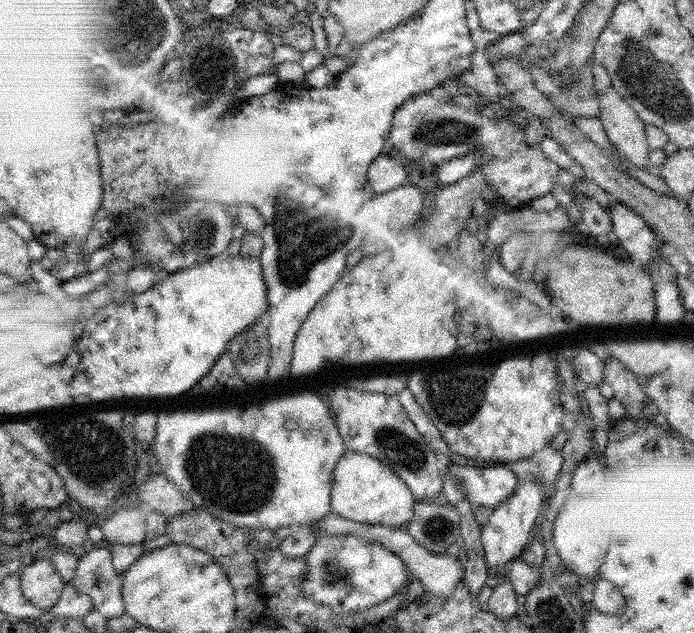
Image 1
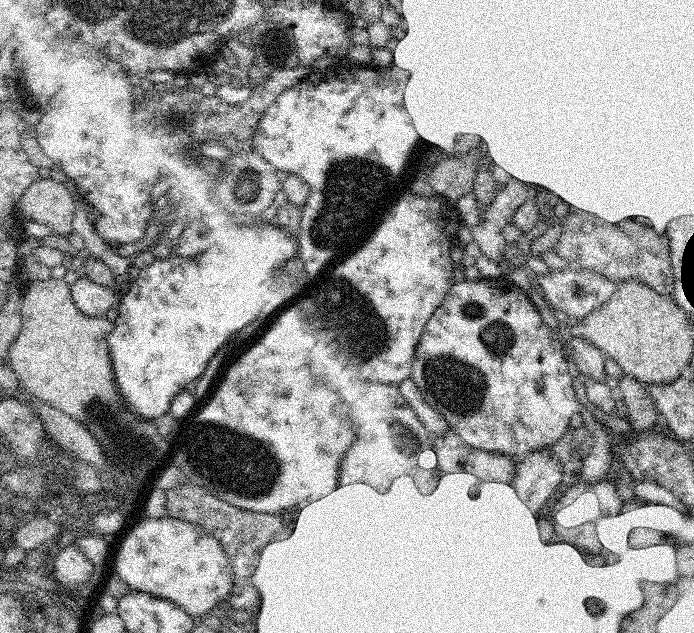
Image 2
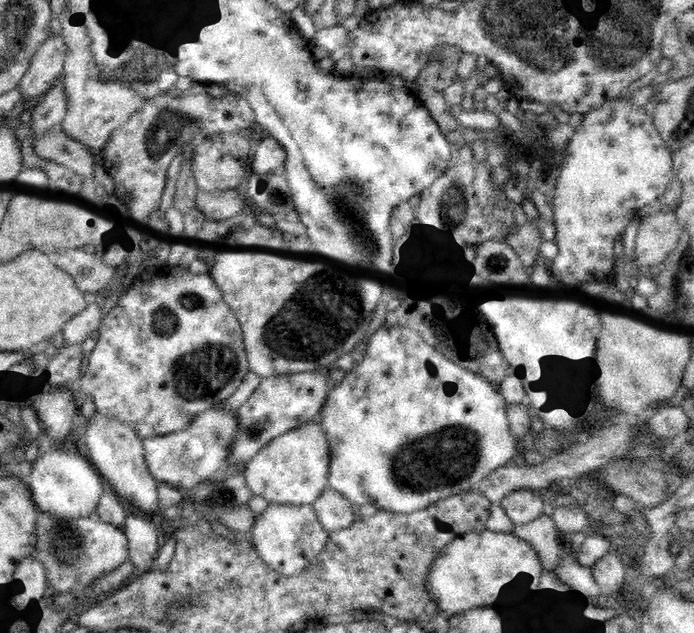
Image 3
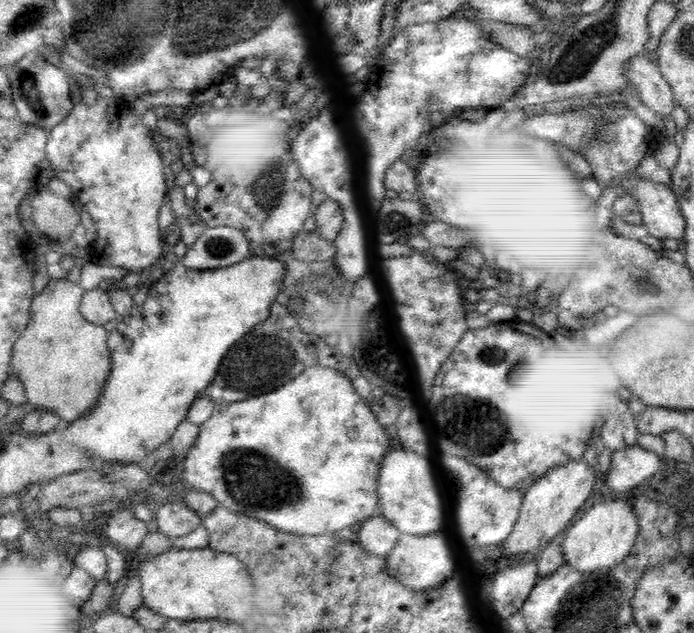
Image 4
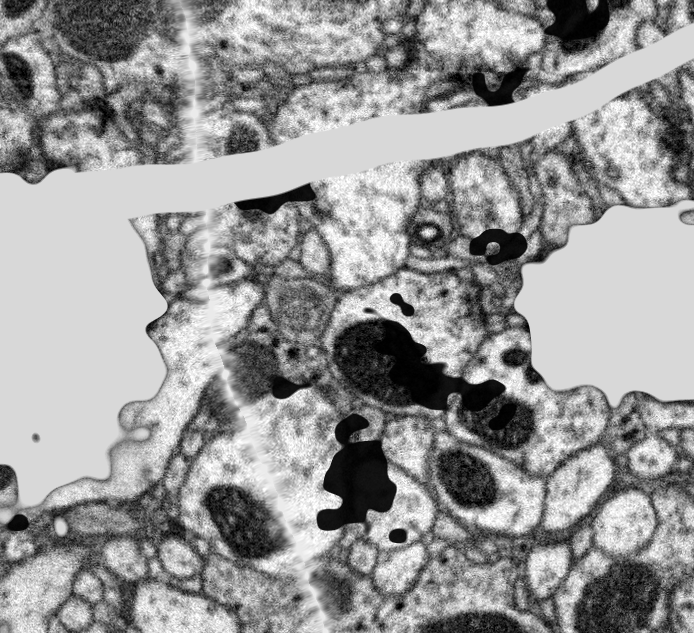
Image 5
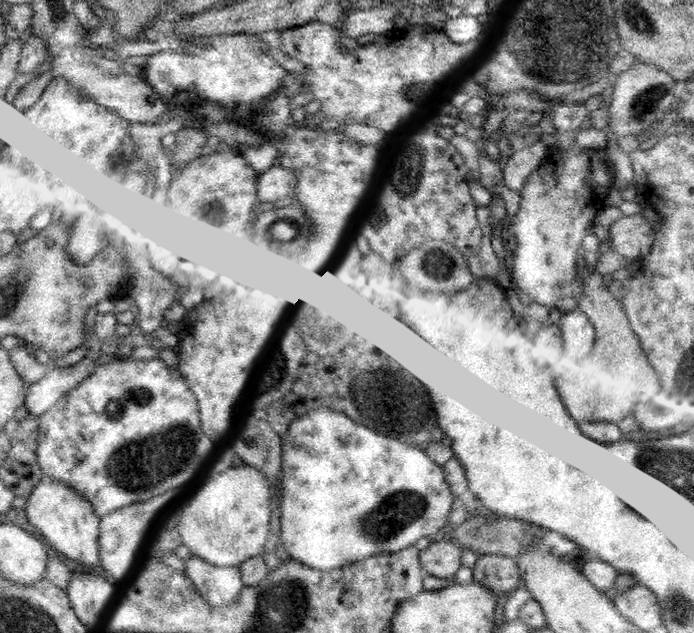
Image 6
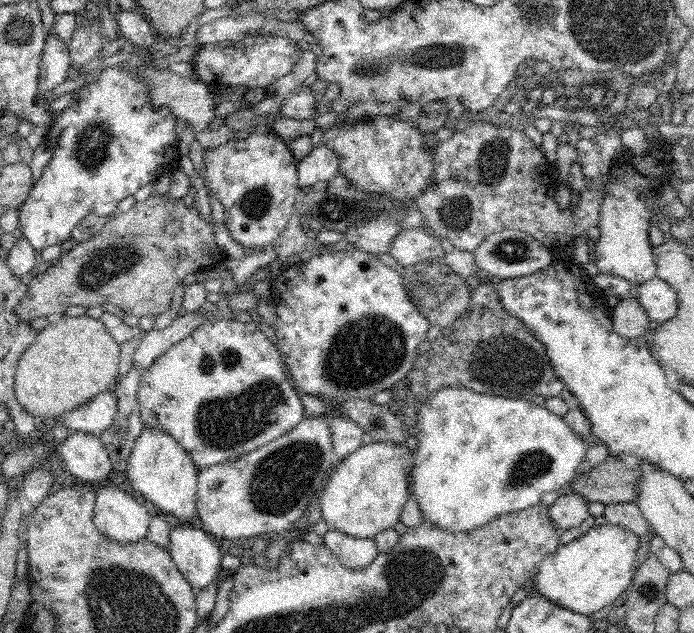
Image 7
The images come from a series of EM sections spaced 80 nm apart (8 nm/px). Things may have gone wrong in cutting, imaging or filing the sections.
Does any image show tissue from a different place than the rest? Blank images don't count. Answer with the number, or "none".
none

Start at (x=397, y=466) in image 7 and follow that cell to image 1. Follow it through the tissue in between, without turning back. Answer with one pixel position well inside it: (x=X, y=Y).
(x=365, y=489)

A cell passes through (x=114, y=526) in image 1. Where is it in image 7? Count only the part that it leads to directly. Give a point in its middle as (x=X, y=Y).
(x=568, y=510)

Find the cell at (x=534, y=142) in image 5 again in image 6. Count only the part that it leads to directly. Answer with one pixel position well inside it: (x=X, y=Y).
(x=147, y=136)

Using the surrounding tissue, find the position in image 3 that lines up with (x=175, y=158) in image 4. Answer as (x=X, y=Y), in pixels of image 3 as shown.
(x=545, y=170)

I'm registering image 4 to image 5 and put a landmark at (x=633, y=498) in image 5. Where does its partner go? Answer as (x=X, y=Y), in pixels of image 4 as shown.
(x=614, y=504)

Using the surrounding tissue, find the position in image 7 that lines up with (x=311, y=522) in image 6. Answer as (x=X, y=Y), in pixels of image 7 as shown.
(x=440, y=491)

